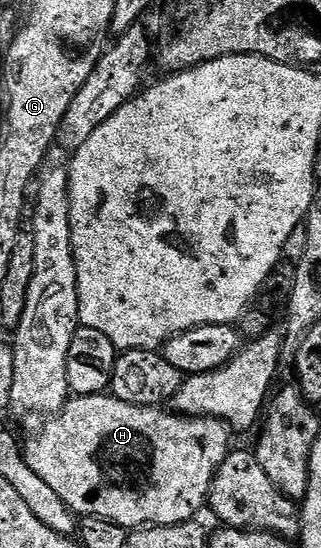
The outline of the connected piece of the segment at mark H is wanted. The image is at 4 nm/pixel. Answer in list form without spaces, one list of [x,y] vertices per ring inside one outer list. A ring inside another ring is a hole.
[[[109,393],[71,397],[62,406],[61,411],[51,414],[47,418],[50,420],[27,443],[24,443],[26,464],[30,466],[32,473],[36,473],[36,477],[40,477],[40,481],[44,481],[44,485],[49,485],[59,495],[60,501],[64,501],[64,505],[68,505],[75,516],[104,517],[108,521],[127,529],[137,529],[147,525],[176,525],[177,523],[191,522],[197,516],[194,514],[201,507],[207,506],[214,474],[220,469],[224,457],[230,454],[232,450],[232,444],[230,444],[232,432],[220,419],[196,419],[192,415],[180,415],[170,409],[162,410],[166,409],[161,406],[128,405],[128,401],[120,401]]]

